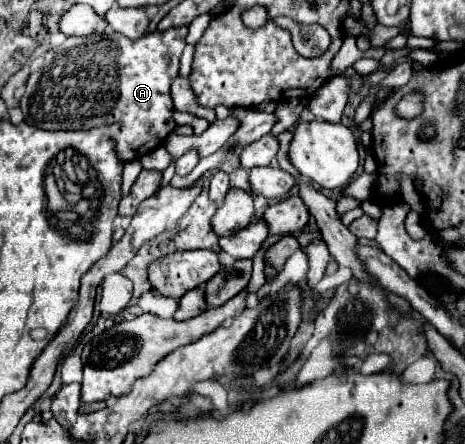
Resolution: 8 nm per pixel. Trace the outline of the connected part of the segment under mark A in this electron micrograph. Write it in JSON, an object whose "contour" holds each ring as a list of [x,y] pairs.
{"contour":[[[173,27],[165,33],[155,31],[135,41],[115,31],[65,39],[61,47],[55,47],[45,53],[43,67],[27,79],[25,93],[19,101],[25,123],[39,129],[49,129],[49,131],[59,131],[59,129],[79,131],[79,129],[119,123],[121,129],[119,129],[117,147],[115,147],[117,157],[123,163],[141,159],[143,155],[163,145],[167,133],[175,129],[175,121],[171,115],[171,109],[173,109],[171,83],[179,73],[179,59],[185,49],[187,31],[189,31],[187,27]]]}

